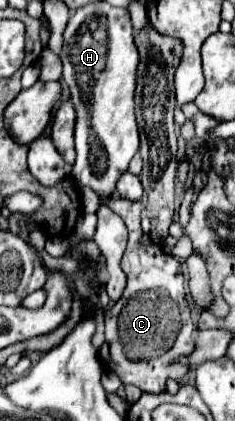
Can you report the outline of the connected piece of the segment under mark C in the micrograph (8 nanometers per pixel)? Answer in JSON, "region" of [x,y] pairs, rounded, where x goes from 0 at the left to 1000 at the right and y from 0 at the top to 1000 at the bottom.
{"region":[[[472,466],[455,470],[455,489],[523,518],[549,546],[549,570],[515,613],[540,684],[515,713],[447,741],[447,822],[464,831],[464,860],[447,874],[489,884],[523,912],[574,912],[609,931],[694,931],[711,898],[762,903],[804,884],[804,874],[719,860],[753,846],[813,841],[830,827],[779,637],[745,608],[711,608],[694,584],[651,580],[643,561],[609,551],[609,470],[591,480],[540,480],[540,470]]]}

